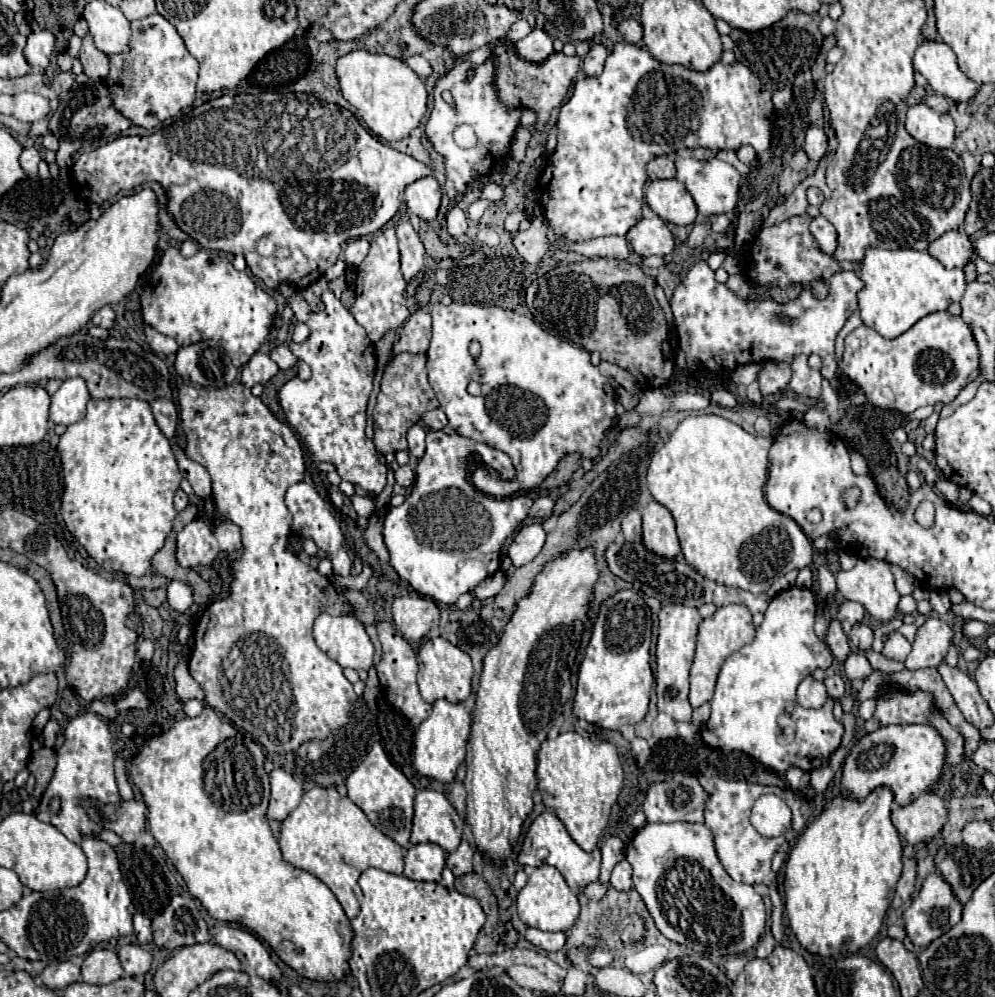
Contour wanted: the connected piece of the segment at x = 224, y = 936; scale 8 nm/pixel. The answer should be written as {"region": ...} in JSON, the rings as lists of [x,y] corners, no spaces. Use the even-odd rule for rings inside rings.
{"region":[[[212,926],[210,936],[222,948],[234,952],[236,958],[242,962],[242,970],[250,976],[256,974],[264,980],[280,980],[278,966],[272,962],[268,950],[254,934],[232,926]]]}

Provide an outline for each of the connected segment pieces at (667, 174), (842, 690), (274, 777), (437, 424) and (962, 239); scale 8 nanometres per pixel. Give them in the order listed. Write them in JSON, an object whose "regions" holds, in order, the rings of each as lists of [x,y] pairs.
{"regions":[[[[658,156],[654,160],[648,162],[646,166],[648,178],[650,180],[658,180],[658,178],[674,178],[676,176],[676,168],[670,156]]],[[[840,674],[826,678],[826,680],[824,680],[824,686],[826,686],[828,696],[834,698],[834,700],[838,700],[838,698],[842,698],[842,696],[846,694],[846,680],[844,680]]],[[[282,768],[272,770],[270,774],[270,784],[272,784],[272,798],[270,798],[270,806],[266,812],[268,820],[286,820],[290,816],[290,812],[300,804],[302,800],[302,786],[290,776],[286,774]]],[[[440,408],[426,412],[426,414],[424,414],[424,418],[422,418],[422,422],[424,422],[424,424],[428,424],[428,428],[430,428],[430,430],[442,430],[442,428],[448,424],[446,414],[444,414]]],[[[950,230],[942,234],[942,238],[934,240],[926,248],[926,252],[934,256],[944,268],[964,268],[974,256],[974,248],[968,236],[960,234],[958,230]]]]}

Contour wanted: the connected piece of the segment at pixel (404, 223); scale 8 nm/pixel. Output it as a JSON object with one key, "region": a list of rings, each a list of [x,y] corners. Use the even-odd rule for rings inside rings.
{"region":[[[400,220],[396,224],[396,234],[398,234],[398,244],[400,244],[400,270],[406,280],[414,278],[422,266],[424,266],[424,246],[418,238],[418,232],[412,228],[408,220]]]}

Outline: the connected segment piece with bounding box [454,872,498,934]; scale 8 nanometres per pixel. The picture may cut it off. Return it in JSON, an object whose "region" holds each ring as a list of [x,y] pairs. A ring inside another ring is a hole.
{"region":[[[470,872],[470,874],[464,874],[464,876],[458,876],[456,882],[454,882],[454,888],[466,896],[474,896],[478,898],[480,906],[484,908],[486,912],[486,924],[484,924],[484,930],[490,934],[496,924],[498,924],[498,904],[496,904],[496,896],[492,894],[492,890],[488,888],[486,880],[476,874],[476,872]]]}

